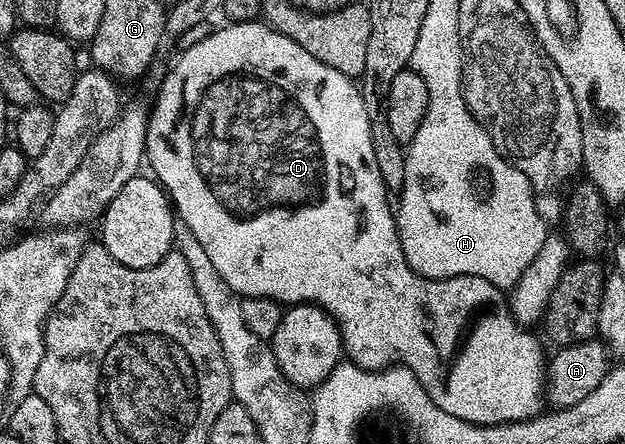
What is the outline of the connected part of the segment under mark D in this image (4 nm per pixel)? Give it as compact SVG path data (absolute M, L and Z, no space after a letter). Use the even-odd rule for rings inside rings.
M260 20L254 22L233 22L231 24L224 24L221 30L213 29L206 36L206 40L198 40L198 44L194 44L194 48L183 51L172 64L172 70L170 66L170 69L164 75L163 82L159 83L157 90L160 91L156 94L156 103L151 103L150 106L148 127L146 128L146 144L144 145L146 162L147 165L152 165L153 171L151 170L151 173L156 181L164 187L178 218L184 221L186 227L190 228L194 236L198 238L198 243L202 244L203 251L210 256L210 261L217 268L219 275L226 280L227 284L230 284L230 288L236 294L245 298L269 298L281 304L315 304L321 306L335 320L336 327L340 329L340 341L347 361L353 362L356 366L361 366L363 370L384 370L387 366L397 364L410 368L410 372L414 372L414 376L418 376L422 388L426 388L430 400L434 400L434 404L438 404L438 408L442 408L442 412L450 412L450 416L467 418L475 426L501 426L504 422L527 422L529 418L535 418L537 414L541 413L542 407L546 402L545 395L542 393L542 387L546 382L546 354L544 358L544 350L540 347L539 340L531 334L532 330L527 325L520 325L517 322L509 309L509 299L506 297L505 291L501 287L490 284L490 280L486 280L482 276L466 276L463 274L453 278L427 278L410 268L410 264L402 252L402 244L396 231L396 216L393 203L388 203L390 191L385 186L382 180L382 172L378 172L378 164L374 160L374 144L370 144L370 120L366 120L366 104L362 104L360 87L353 79L342 76L342 72L334 72L334 68L330 68L330 64L322 64L322 60L314 60L314 56L310 56L310 52L304 51L297 42L290 40L290 36L282 36L279 32L272 29L271 26ZM471 322L472 342L468 342L463 346L460 341L467 336L468 325Z

